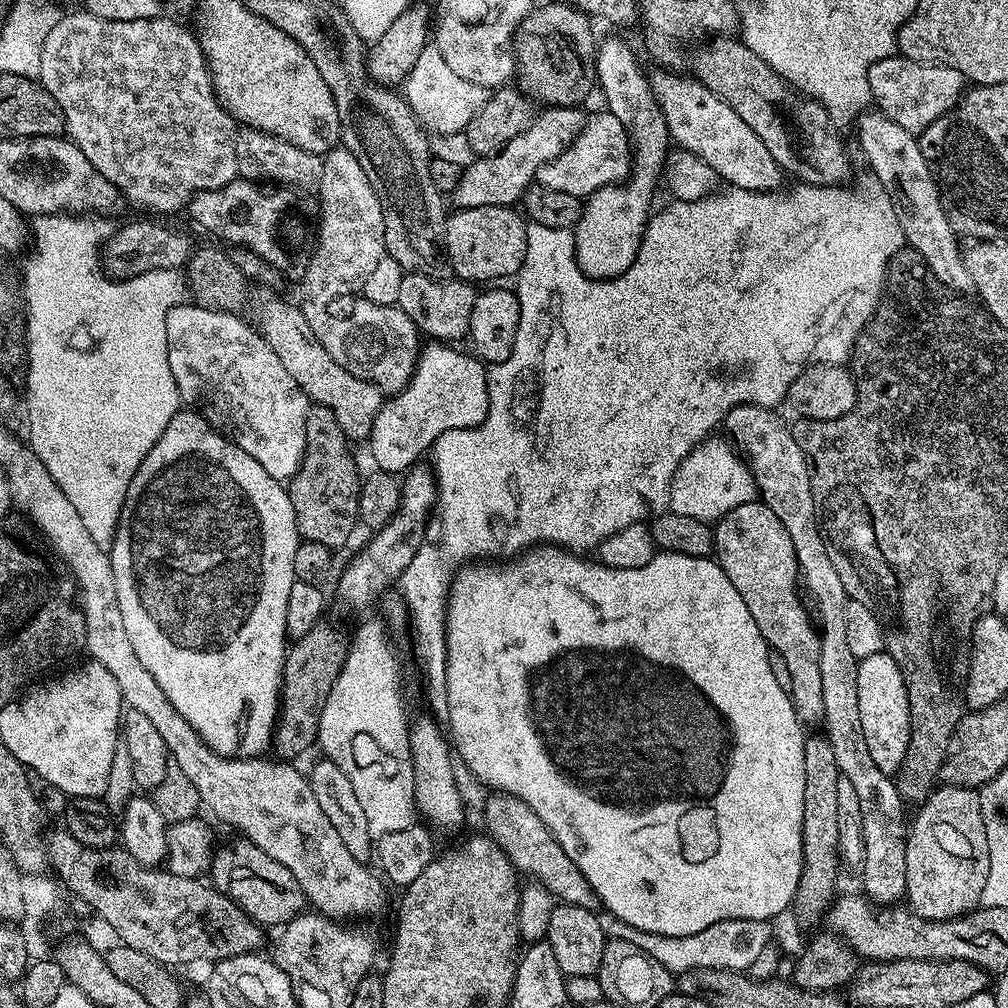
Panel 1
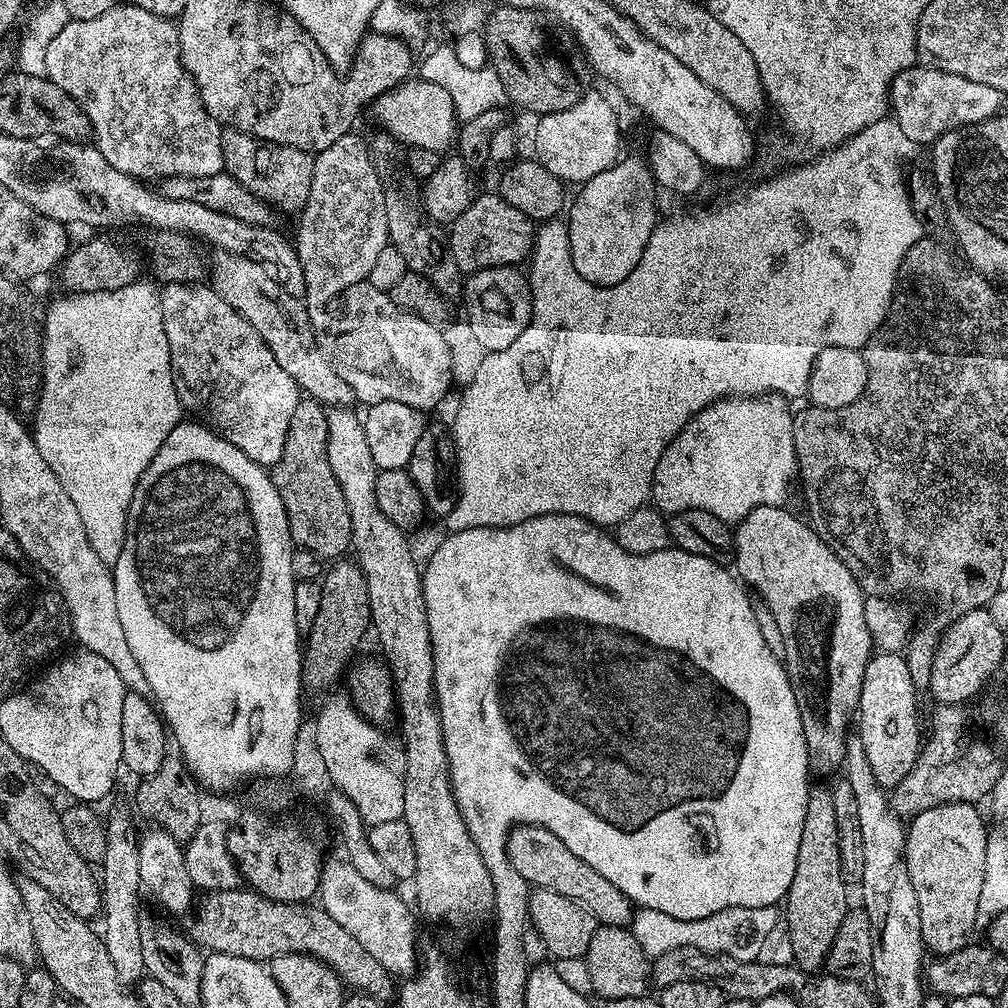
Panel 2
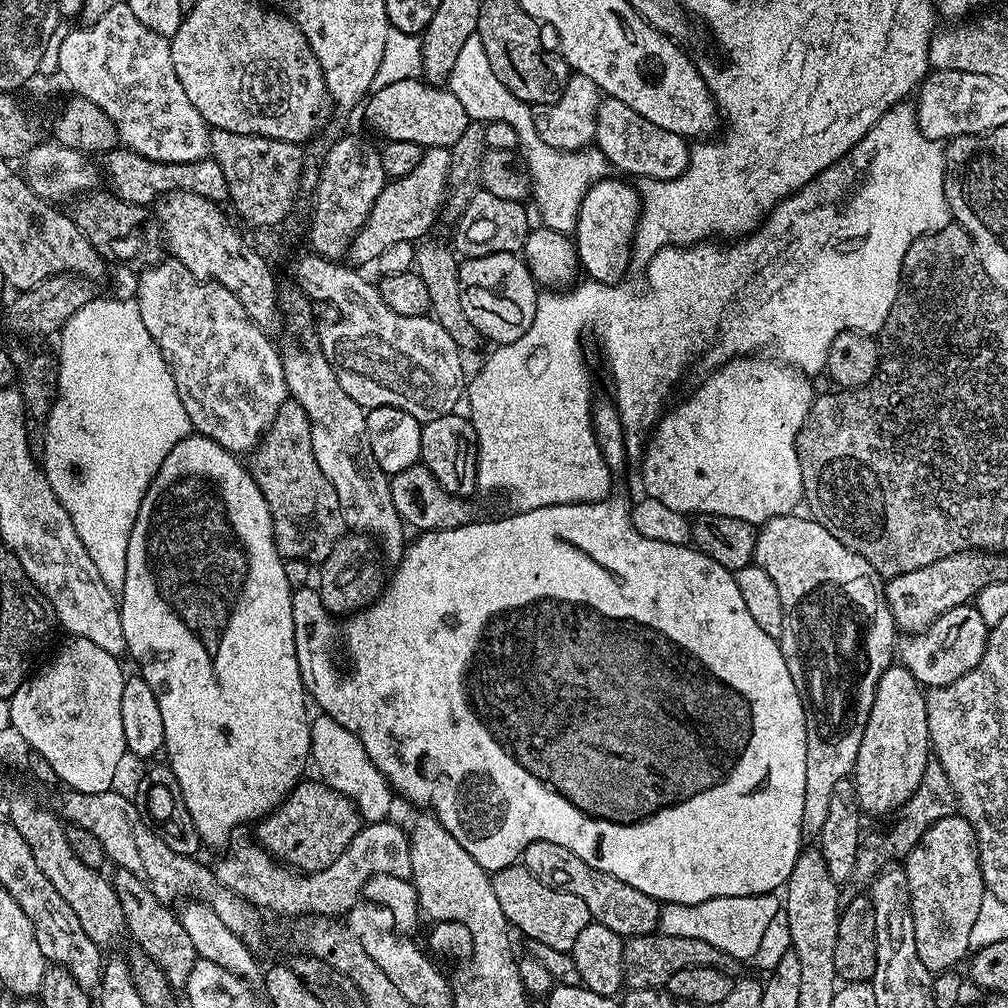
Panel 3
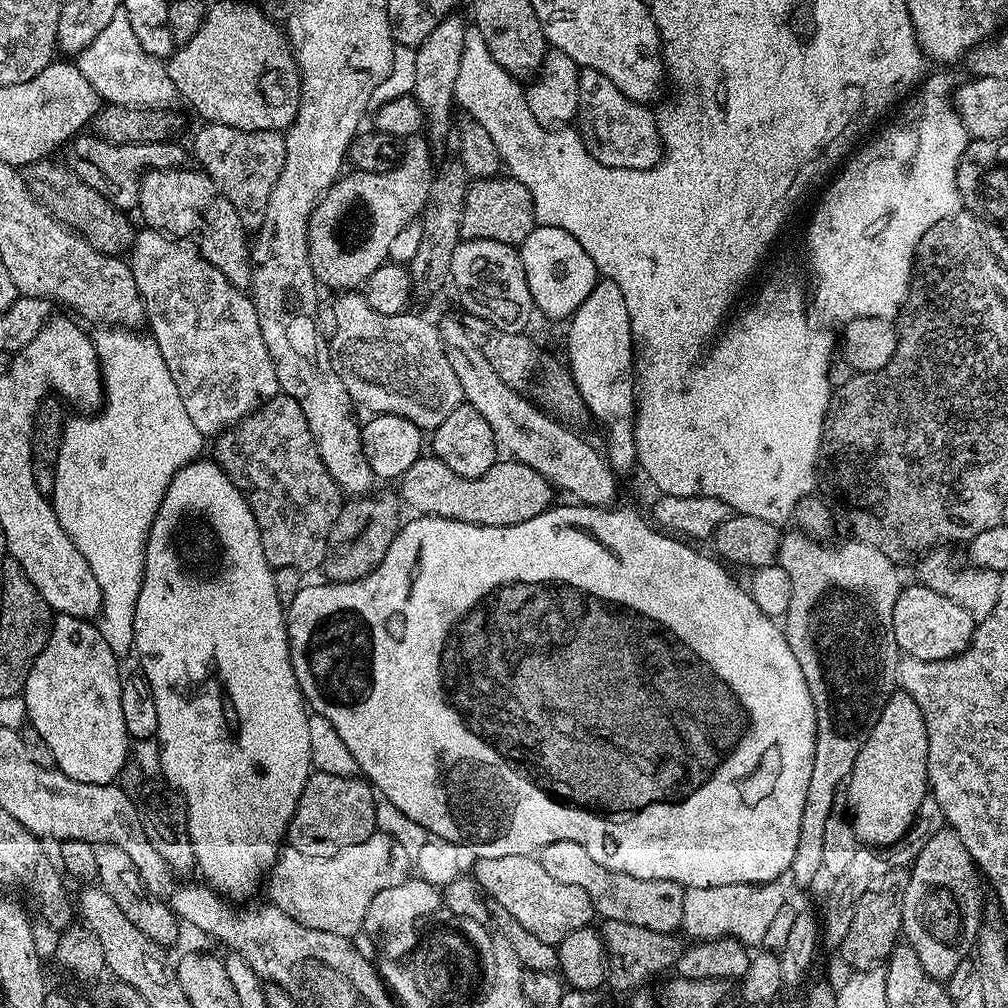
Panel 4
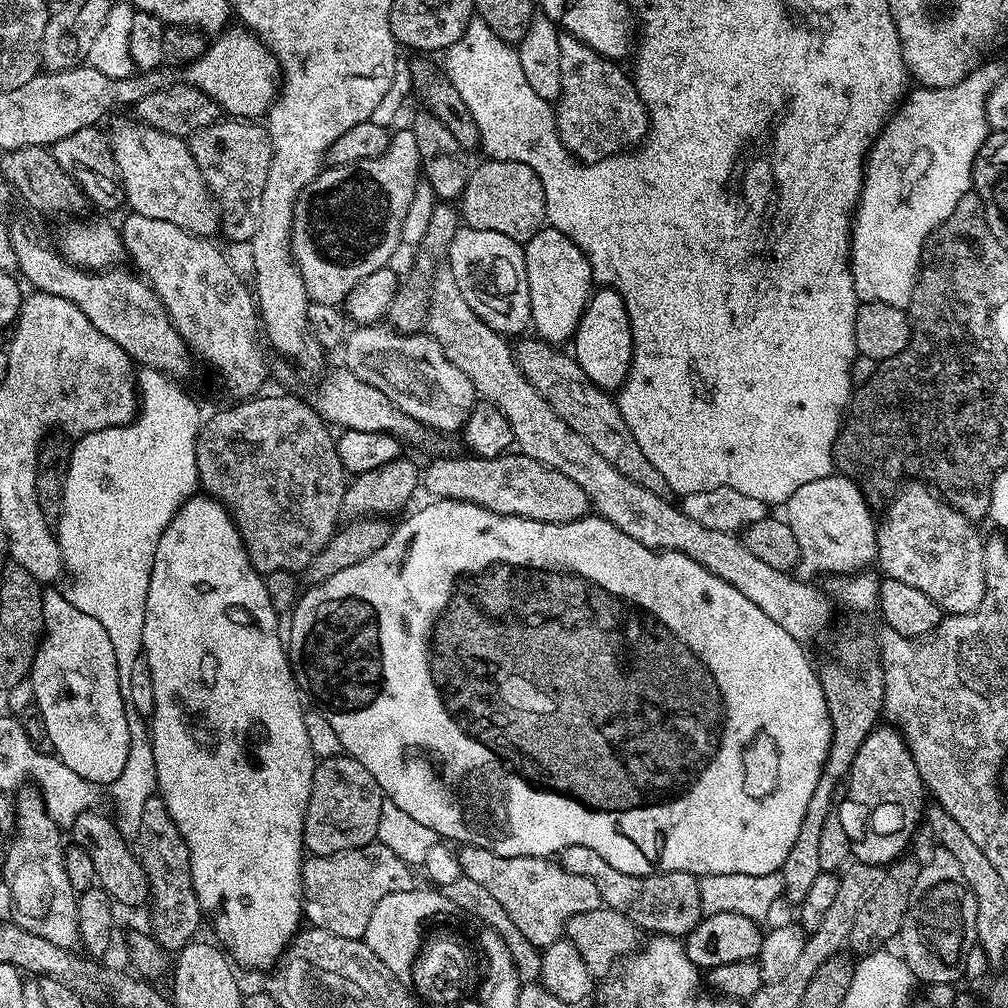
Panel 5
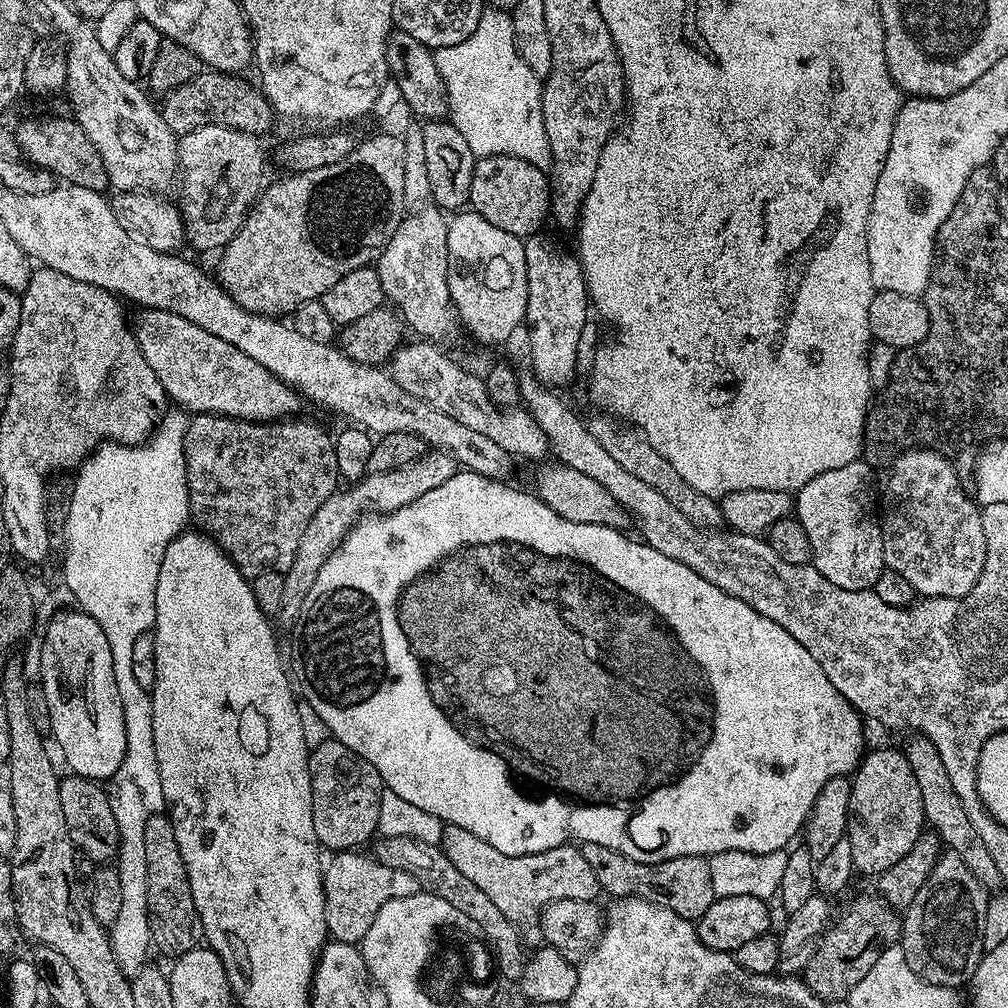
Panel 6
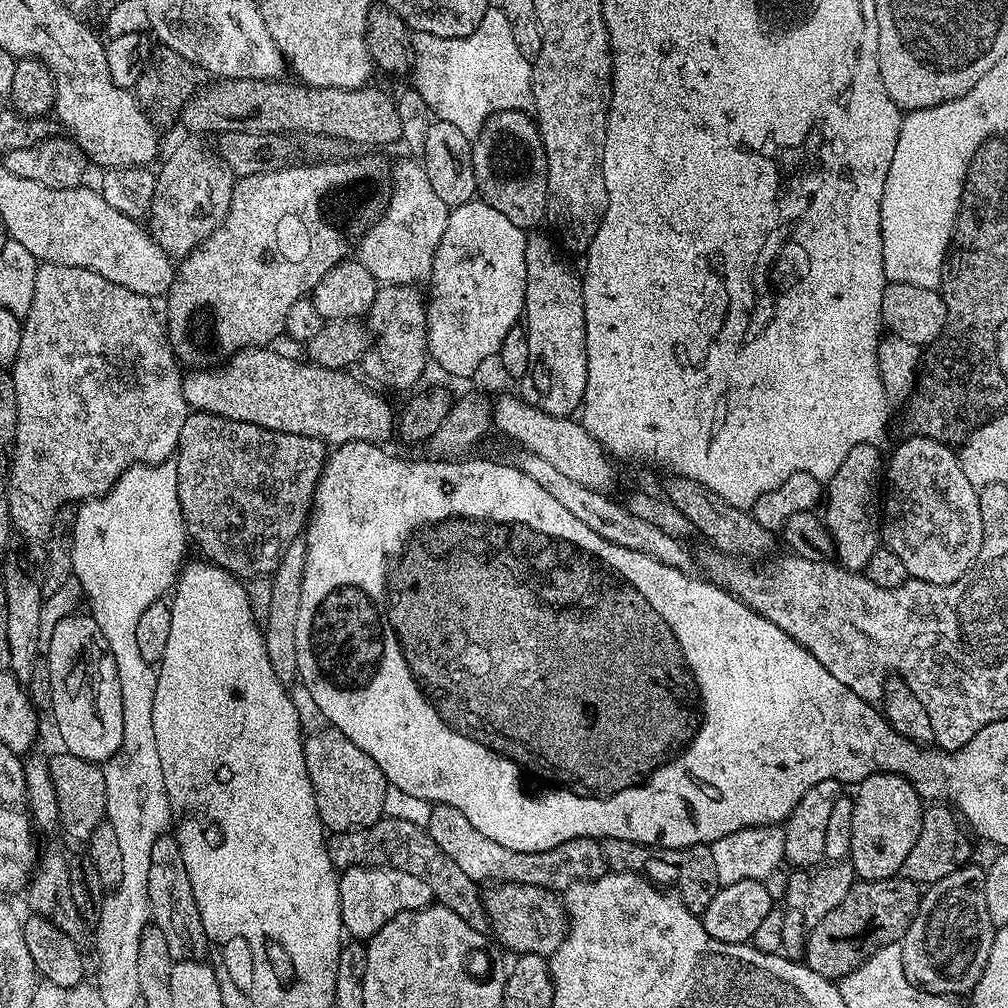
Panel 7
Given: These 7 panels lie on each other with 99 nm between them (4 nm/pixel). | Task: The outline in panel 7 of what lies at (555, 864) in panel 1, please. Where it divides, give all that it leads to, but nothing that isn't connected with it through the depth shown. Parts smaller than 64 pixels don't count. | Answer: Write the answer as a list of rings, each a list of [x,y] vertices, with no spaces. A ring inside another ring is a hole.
[[[604,838],[600,840],[600,849],[608,872],[635,872],[653,884],[671,890],[697,914],[704,913],[706,906],[714,902],[714,894],[722,887],[714,870],[714,854],[707,844],[695,844],[689,848],[653,848],[626,838]]]

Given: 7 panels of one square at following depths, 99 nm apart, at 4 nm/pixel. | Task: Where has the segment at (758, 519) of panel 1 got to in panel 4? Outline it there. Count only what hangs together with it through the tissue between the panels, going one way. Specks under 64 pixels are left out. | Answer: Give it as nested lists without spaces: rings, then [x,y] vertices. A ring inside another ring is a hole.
[[[795,530],[796,532],[792,532],[783,537],[780,542],[780,555],[778,557],[778,565],[786,570],[786,573],[790,574],[790,581],[791,581],[791,597],[790,597],[790,604],[789,610],[785,615],[782,617],[782,631],[784,637],[786,638],[786,642],[790,646],[790,650],[794,650],[794,658],[798,658],[798,666],[802,666],[802,678],[806,678],[806,686],[810,690],[810,698],[814,702],[814,714],[816,715],[816,741],[814,742],[814,766],[810,766],[810,786],[806,786],[806,806],[802,806],[802,822],[798,825],[798,846],[794,849],[794,862],[792,863],[792,867],[790,869],[790,877],[792,876],[791,883],[795,885],[797,884],[800,888],[808,888],[811,886],[812,883],[815,882],[819,876],[822,876],[824,872],[824,867],[822,866],[822,849],[824,849],[824,842],[826,835],[826,821],[831,818],[834,814],[834,809],[832,808],[836,804],[836,795],[841,795],[842,792],[842,785],[847,781],[848,776],[854,770],[854,762],[858,758],[858,750],[862,750],[862,746],[866,742],[866,738],[870,734],[870,730],[874,730],[874,722],[878,722],[878,718],[882,714],[882,710],[886,706],[886,702],[892,697],[892,693],[897,691],[898,688],[898,673],[900,670],[900,662],[902,659],[902,653],[900,648],[896,644],[896,639],[894,638],[894,602],[896,601],[896,596],[900,593],[900,589],[902,587],[902,581],[900,581],[900,572],[898,569],[897,561],[891,560],[890,558],[886,558],[886,554],[882,554],[882,550],[874,550],[874,546],[870,546],[869,544],[861,544],[859,540],[855,538],[848,538],[848,541],[845,544],[824,544],[828,542],[821,542],[817,537],[803,531],[803,530]]]

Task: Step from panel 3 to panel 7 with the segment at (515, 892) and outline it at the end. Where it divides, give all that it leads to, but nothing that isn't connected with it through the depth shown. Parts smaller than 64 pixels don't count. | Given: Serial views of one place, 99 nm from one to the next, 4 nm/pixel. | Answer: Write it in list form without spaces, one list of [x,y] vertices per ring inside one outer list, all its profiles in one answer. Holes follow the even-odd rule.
[[[433,804],[427,834],[438,844],[438,850],[451,858],[462,869],[466,878],[477,882],[492,880],[493,885],[498,884],[529,884],[539,888],[563,890],[580,880],[597,880],[605,875],[606,865],[604,855],[600,849],[600,840],[590,836],[570,838],[570,842],[562,842],[550,850],[537,852],[519,852],[510,850],[506,846],[498,846],[486,834],[474,830],[470,826],[466,814],[462,810],[454,810],[454,806]]]

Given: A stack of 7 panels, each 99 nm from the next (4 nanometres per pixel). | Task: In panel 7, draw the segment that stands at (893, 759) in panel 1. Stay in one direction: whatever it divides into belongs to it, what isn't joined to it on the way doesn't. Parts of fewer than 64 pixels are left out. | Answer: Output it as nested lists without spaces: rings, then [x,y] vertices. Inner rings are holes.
[[[873,772],[855,785],[854,822],[850,834],[850,863],[860,880],[890,880],[899,873],[906,854],[918,842],[925,805],[912,783],[896,772]]]

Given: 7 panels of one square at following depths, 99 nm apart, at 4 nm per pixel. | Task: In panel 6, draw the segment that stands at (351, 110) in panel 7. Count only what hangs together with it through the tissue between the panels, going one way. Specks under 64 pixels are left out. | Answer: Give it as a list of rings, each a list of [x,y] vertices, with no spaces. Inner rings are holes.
[[[202,70],[190,82],[178,86],[163,97],[164,105],[158,111],[175,132],[177,137],[185,136],[190,130],[198,130],[198,126],[226,126],[234,130],[248,132],[252,136],[263,137],[264,132],[272,128],[274,113],[272,104],[255,83],[247,84],[239,75],[215,70]]]

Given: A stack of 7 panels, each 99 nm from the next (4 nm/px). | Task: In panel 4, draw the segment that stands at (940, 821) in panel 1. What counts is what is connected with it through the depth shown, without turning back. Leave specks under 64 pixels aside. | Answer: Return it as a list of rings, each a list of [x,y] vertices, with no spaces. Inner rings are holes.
[[[947,826],[943,827],[926,846],[923,846],[922,854],[918,854],[918,858],[910,866],[908,885],[904,891],[904,901],[902,902],[902,922],[900,923],[902,936],[907,944],[912,947],[914,954],[918,954],[918,962],[922,962],[922,970],[926,970],[926,974],[930,974],[941,982],[948,981],[951,975],[954,974],[954,970],[957,969],[958,964],[963,960],[969,959],[970,953],[973,951],[976,943],[977,935],[982,927],[982,921],[980,921],[980,886],[976,882],[976,876],[978,880],[978,869],[973,864],[970,854],[966,850],[966,846],[962,846],[962,838],[958,838],[955,830]]]

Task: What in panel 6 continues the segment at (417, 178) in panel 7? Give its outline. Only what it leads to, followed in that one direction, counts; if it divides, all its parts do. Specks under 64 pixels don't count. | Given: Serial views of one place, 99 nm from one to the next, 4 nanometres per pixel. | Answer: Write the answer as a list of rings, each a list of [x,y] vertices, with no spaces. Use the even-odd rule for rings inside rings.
[[[435,206],[409,211],[374,264],[385,297],[393,300],[405,325],[428,342],[452,340],[462,332],[448,285],[448,222],[449,217]]]

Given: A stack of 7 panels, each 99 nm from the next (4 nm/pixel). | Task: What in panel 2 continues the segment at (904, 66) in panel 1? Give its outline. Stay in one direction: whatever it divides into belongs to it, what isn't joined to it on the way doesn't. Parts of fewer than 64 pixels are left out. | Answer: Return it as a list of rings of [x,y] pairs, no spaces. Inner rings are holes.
[[[913,66],[902,70],[902,74],[898,74],[888,87],[891,119],[898,122],[902,134],[906,134],[906,138],[916,146],[930,146],[939,136],[950,130],[989,120],[1000,111],[1005,100],[1005,93],[994,90],[994,86],[970,82],[970,78],[927,66]]]

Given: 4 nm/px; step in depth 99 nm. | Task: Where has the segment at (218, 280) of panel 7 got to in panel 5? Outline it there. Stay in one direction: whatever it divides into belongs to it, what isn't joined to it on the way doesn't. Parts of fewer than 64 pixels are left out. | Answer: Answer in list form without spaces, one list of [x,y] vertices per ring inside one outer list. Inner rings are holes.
[[[404,126],[401,132],[391,133],[388,148],[378,154],[378,158],[325,167],[300,191],[292,219],[292,256],[302,274],[302,282],[306,282],[306,294],[311,303],[343,305],[350,290],[354,290],[366,274],[389,267],[391,260],[388,259],[395,254],[396,247],[401,247],[402,221],[406,219],[406,210],[410,210],[414,190],[421,180],[418,141],[411,127]]]

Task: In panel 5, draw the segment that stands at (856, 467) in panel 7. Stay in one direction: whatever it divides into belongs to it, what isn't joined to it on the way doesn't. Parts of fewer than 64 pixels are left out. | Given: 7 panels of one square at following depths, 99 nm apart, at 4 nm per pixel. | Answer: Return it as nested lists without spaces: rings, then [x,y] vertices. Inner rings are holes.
[[[843,474],[814,478],[814,482],[806,482],[806,486],[794,490],[786,502],[787,508],[786,519],[790,530],[794,530],[794,538],[798,538],[800,558],[812,560],[815,568],[827,568],[832,578],[873,567],[878,522],[872,518],[873,509],[855,480]]]

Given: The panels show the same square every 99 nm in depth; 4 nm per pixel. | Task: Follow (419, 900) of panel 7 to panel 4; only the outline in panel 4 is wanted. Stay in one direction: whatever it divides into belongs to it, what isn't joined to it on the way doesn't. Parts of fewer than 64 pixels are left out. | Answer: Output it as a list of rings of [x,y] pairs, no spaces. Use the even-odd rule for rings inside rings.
[[[379,830],[366,842],[346,846],[346,850],[338,850],[330,858],[311,860],[306,854],[284,846],[266,876],[267,899],[282,914],[302,926],[310,926],[310,930],[356,938],[360,928],[362,932],[365,927],[366,910],[370,910],[375,895],[390,890],[390,886],[402,886],[402,882],[410,879],[413,868],[413,857],[390,834]]]

